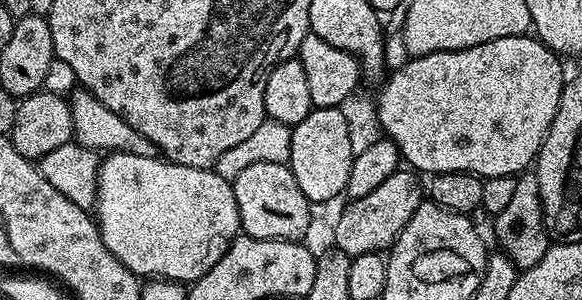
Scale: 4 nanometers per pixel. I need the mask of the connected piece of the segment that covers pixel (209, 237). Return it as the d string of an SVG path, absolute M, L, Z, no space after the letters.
M132 152L111 154L100 163L94 207L94 221L100 228L106 248L118 256L131 274L144 280L169 278L191 284L206 276L206 272L222 260L230 244L241 233L238 200L234 200L231 181L218 176L215 169L176 166L160 156L136 156Z

